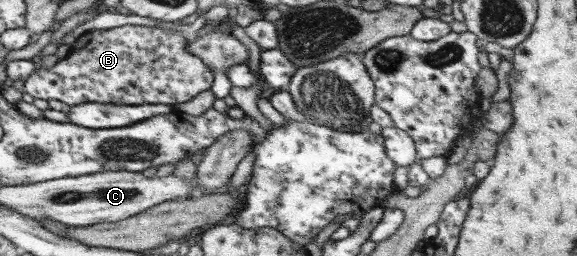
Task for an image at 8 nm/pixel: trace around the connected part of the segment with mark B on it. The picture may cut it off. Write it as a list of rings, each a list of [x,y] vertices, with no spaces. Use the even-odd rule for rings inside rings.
[[[122,25],[111,29],[88,31],[71,45],[68,55],[54,66],[40,66],[23,84],[23,90],[33,98],[59,100],[66,106],[87,102],[121,105],[175,105],[194,100],[196,94],[212,90],[215,75],[195,54],[187,51],[186,37],[170,29],[142,25]]]

